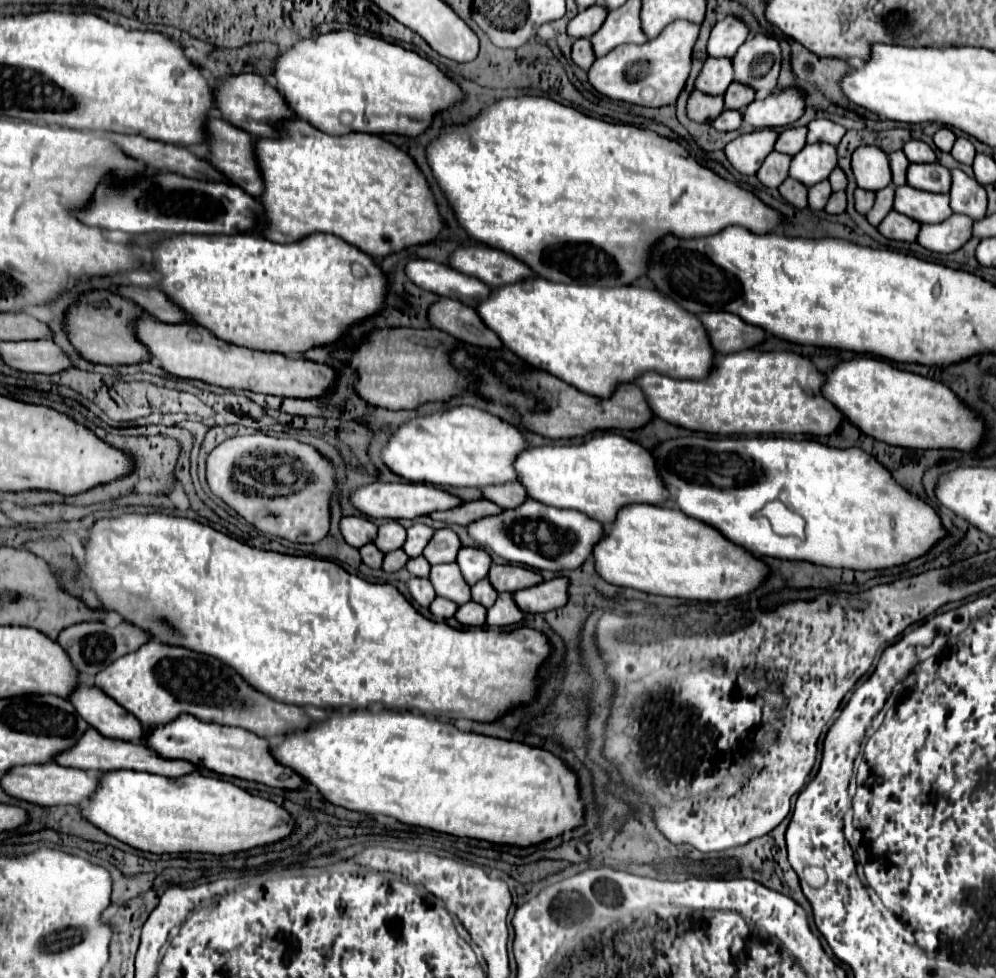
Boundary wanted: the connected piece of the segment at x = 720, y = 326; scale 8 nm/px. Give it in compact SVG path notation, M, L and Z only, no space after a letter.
M706 312L700 320L710 334L714 350L720 354L730 354L730 350L750 350L750 346L762 344L766 338L762 328L742 322L742 318L730 312Z

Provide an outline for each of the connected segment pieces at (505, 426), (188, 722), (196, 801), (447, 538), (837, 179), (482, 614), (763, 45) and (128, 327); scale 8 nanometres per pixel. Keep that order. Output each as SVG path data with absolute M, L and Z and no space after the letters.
M458 406L402 424L384 446L382 460L392 472L410 482L482 488L518 482L514 458L526 448L528 440L514 424L472 406Z
M182 714L170 724L154 726L146 738L146 744L152 750L156 750L162 758L170 758L170 760L182 758L222 776L252 780L252 782L260 782L260 784L266 784L272 788L284 788L284 790L300 790L306 784L306 780L300 774L294 772L292 776L292 768L280 764L270 754L270 742L266 738L260 738L254 732L248 732L244 728L206 724L194 716Z
M114 770L104 774L98 790L90 798L90 806L82 810L84 818L104 830L106 834L118 838L132 848L152 852L152 854L180 854L180 852L202 852L202 854L236 854L248 852L252 848L268 846L286 840L294 832L294 818L278 804L252 796L246 790L220 780L202 776L198 772L180 776L178 780L132 770Z
M442 528L434 532L434 538L428 542L424 556L426 560L434 566L434 564L446 564L446 562L454 562L456 554L460 550L460 540L458 536L450 530L450 528Z
M834 168L828 180L830 180L830 184L832 184L832 190L834 190L834 192L838 192L838 190L846 190L848 178L846 178L846 174L842 172L842 168Z
M476 602L462 604L458 608L458 612L456 612L456 620L462 626L484 626L484 622L486 622L486 608L476 604Z
M752 34L734 56L736 82L758 90L758 98L772 94L782 66L782 50L772 36Z
M90 292L80 300L78 306L70 310L66 318L68 338L86 360L96 364L124 366L148 362L150 352L138 342L134 334L134 322L142 316L146 316L146 310L138 308L138 304L132 304L122 296L116 296L112 292Z

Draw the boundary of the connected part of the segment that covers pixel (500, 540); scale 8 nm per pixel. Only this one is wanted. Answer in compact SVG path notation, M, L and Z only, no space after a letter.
M526 500L516 510L504 510L498 516L488 516L468 526L470 536L478 544L494 550L504 560L550 572L574 570L582 566L592 556L594 542L602 538L602 530L604 526L600 522L578 510L562 510L536 500Z

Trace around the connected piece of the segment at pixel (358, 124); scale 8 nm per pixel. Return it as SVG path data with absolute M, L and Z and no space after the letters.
M348 30L314 34L314 38L302 40L294 48L284 50L274 66L274 78L276 88L284 94L286 102L298 118L304 118L318 130L334 136L366 132L416 138L432 126L432 120L438 112L448 110L466 98L464 90L430 60L424 60L416 52L404 50L402 46L372 36L360 36Z

